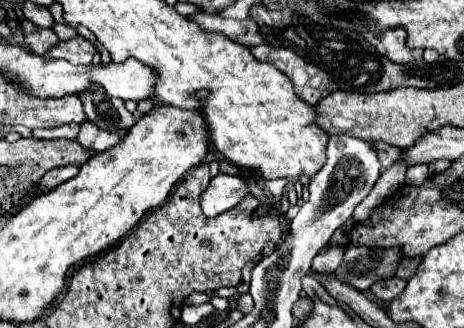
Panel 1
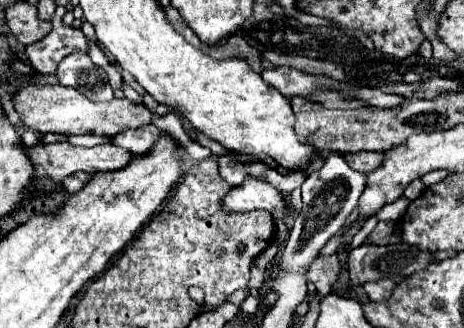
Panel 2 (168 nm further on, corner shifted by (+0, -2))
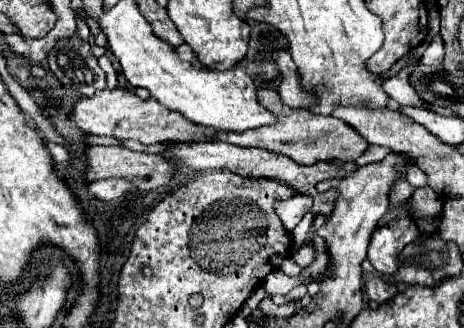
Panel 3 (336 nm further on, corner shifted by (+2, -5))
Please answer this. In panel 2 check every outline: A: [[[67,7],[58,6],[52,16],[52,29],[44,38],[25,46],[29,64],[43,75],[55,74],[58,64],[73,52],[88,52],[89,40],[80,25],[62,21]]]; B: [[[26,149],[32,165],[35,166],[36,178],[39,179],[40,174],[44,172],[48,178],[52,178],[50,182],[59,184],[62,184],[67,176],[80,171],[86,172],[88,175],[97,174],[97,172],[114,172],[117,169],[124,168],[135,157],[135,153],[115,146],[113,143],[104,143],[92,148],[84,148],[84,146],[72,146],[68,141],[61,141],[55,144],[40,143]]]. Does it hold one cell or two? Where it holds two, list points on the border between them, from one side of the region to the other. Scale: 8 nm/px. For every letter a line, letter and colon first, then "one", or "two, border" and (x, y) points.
A: one
B: one

